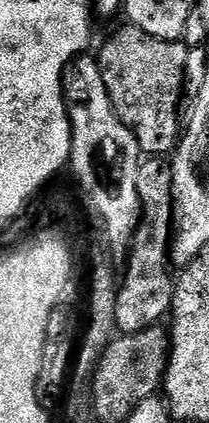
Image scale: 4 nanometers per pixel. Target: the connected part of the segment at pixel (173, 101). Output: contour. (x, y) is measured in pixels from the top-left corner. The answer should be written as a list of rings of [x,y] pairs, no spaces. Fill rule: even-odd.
[[[131,24],[124,28],[107,38],[101,53],[96,54],[103,87],[111,95],[115,115],[133,132],[142,154],[172,154],[183,132],[183,117],[177,114],[177,108],[181,105],[181,88],[187,80],[185,68],[190,46],[184,40],[164,41],[147,35],[147,31]]]

